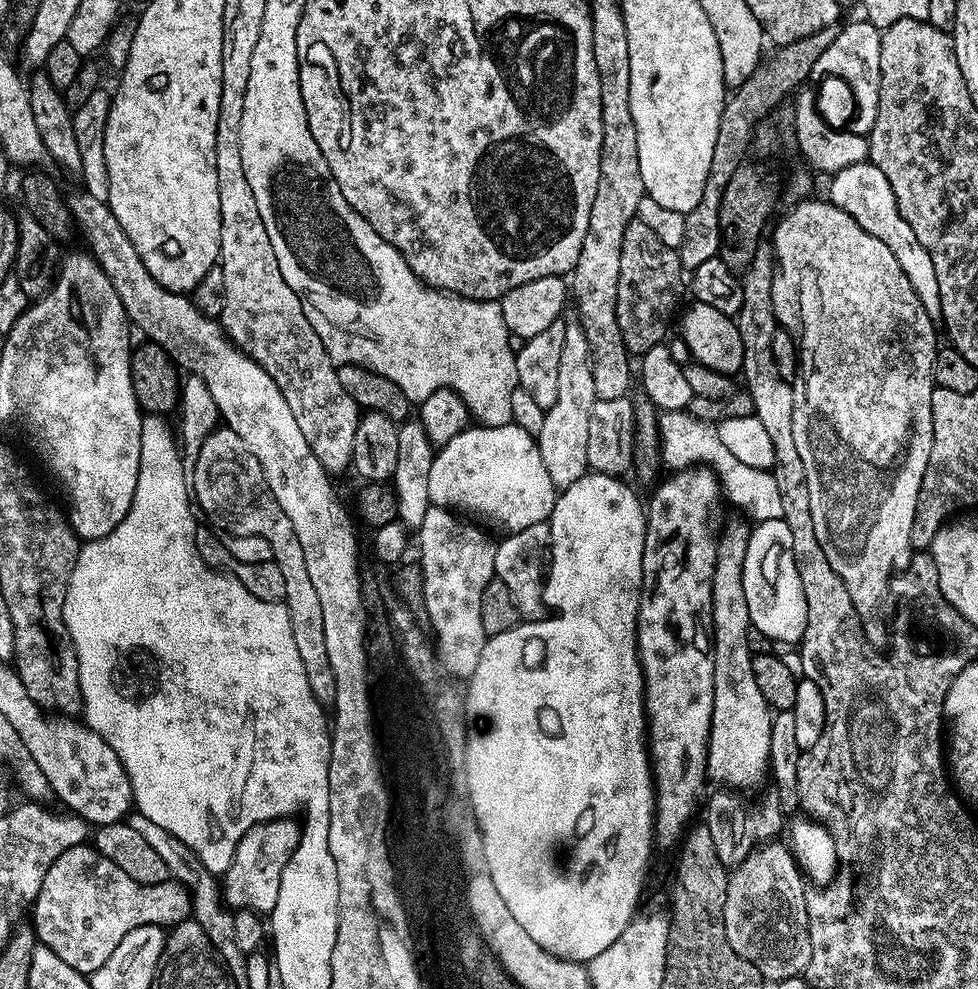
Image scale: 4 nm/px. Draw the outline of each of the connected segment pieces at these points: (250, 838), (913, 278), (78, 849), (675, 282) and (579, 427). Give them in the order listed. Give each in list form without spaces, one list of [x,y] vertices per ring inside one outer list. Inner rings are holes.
[[[288,818],[269,820],[267,824],[257,824],[255,828],[245,831],[240,837],[236,848],[235,861],[227,871],[228,888],[223,889],[222,895],[229,905],[244,905],[260,914],[270,914],[278,899],[278,888],[281,885],[282,872],[286,868],[295,848],[298,847],[302,828],[299,823],[291,824]],[[240,868],[248,876],[236,876]]]
[[[865,162],[848,166],[846,170],[835,173],[831,180],[832,185],[828,188],[827,199],[846,214],[850,214],[850,218],[854,218],[854,222],[858,222],[858,226],[862,226],[866,234],[874,234],[874,238],[890,246],[894,258],[898,258],[898,266],[906,270],[906,278],[910,278],[910,286],[914,286],[914,294],[918,294],[922,306],[926,306],[926,314],[934,322],[939,321],[940,295],[938,278],[934,278],[934,262],[930,262],[930,254],[926,254],[926,246],[922,246],[914,230],[910,230],[910,222],[902,218],[898,210],[898,202],[894,198],[894,190],[890,190],[890,182],[886,182],[886,174],[882,174],[878,166]]]
[[[87,843],[78,844],[66,850],[53,862],[50,870],[46,870],[40,892],[34,897],[37,941],[54,950],[54,954],[75,972],[97,972],[130,930],[151,924],[175,926],[193,915],[193,893],[175,884],[174,880],[143,884],[130,878],[122,866],[114,866],[114,862]]]
[[[637,218],[631,220],[626,226],[626,234],[622,234],[622,262],[618,262],[618,330],[624,339],[624,345],[632,354],[643,354],[650,351],[656,344],[665,343],[664,335],[672,324],[672,315],[676,312],[676,303],[680,300],[680,267],[677,249],[668,248],[658,236],[644,222]]]
[[[565,323],[562,362],[558,362],[558,398],[554,406],[546,409],[538,437],[542,462],[546,462],[550,482],[554,482],[558,490],[569,488],[589,471],[586,442],[590,431],[590,410],[596,399],[592,355],[586,336],[579,323]]]

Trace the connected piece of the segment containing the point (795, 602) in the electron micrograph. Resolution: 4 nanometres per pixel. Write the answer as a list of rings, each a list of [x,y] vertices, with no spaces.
[[[782,518],[760,520],[757,525],[751,529],[742,570],[742,586],[751,608],[751,627],[757,630],[764,624],[764,632],[770,639],[795,645],[806,630],[808,607],[795,564],[794,538],[790,526]]]

